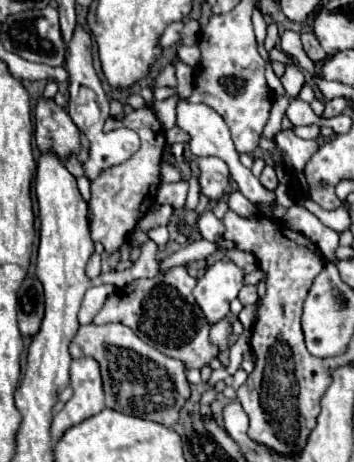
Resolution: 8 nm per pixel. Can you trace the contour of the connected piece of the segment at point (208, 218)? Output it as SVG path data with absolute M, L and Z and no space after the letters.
M207 210L207 212L203 212L203 214L199 216L199 232L201 232L201 236L203 236L205 240L217 242L217 240L223 238L225 226L223 226L221 220L215 218L215 214L213 214L211 210Z

